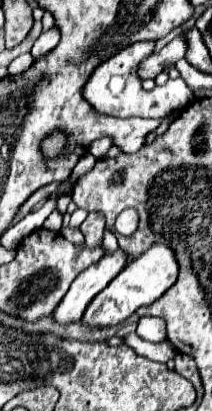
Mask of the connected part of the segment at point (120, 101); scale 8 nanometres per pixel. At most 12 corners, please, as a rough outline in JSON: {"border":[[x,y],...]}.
{"border":[[135,43],[87,81],[111,117],[163,117],[195,101],[181,77],[150,91],[137,73],[155,49]]}

